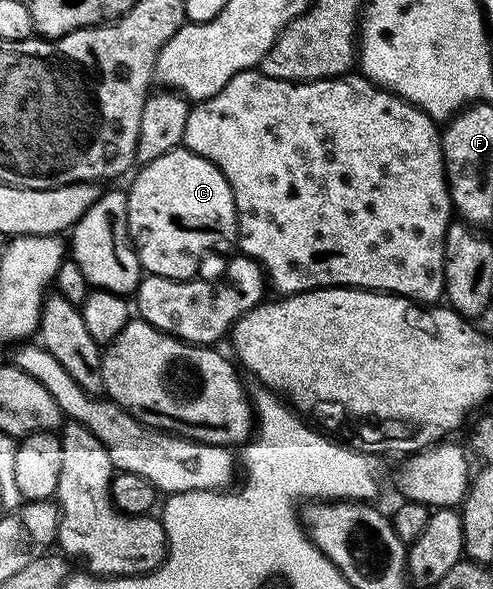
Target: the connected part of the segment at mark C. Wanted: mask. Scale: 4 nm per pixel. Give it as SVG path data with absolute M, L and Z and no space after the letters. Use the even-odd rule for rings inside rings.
M181 146L154 158L154 162L143 165L141 172L132 180L132 189L127 189L128 231L131 235L140 267L149 276L165 276L171 280L190 280L212 251L220 252L237 243L236 203L230 190L230 182L206 158L189 152Z

